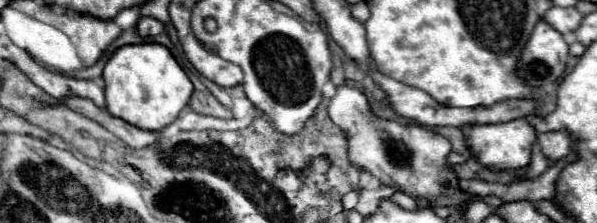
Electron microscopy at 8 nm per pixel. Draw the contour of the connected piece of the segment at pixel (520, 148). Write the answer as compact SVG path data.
M525 117L509 123L499 123L499 125L473 125L467 133L467 147L473 155L477 155L481 165L489 165L491 169L525 167L531 159L533 127Z

